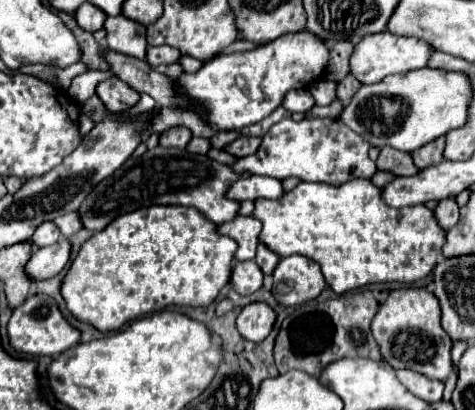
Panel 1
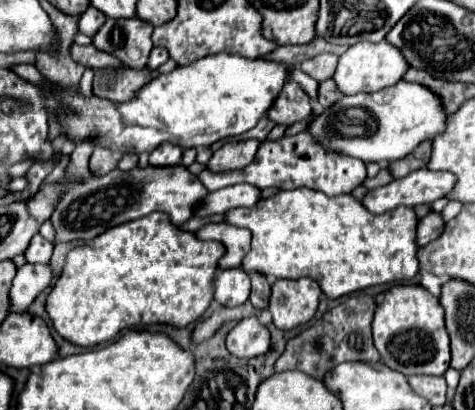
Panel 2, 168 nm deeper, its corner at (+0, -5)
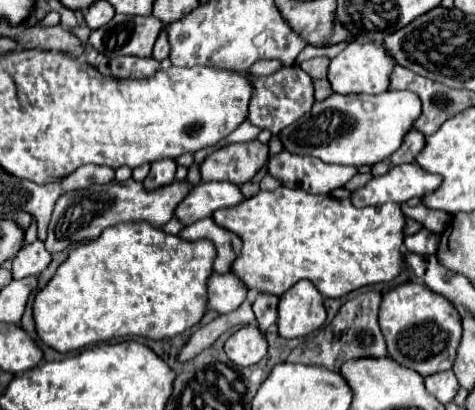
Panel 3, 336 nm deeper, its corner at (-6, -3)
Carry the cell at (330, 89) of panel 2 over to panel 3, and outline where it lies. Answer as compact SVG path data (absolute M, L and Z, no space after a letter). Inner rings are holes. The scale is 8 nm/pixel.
M314 80L314 98L316 98L316 102L320 102L320 100L324 100L324 98L328 98L330 94L334 94L334 90L332 90L332 86L330 86L330 82L328 80Z

